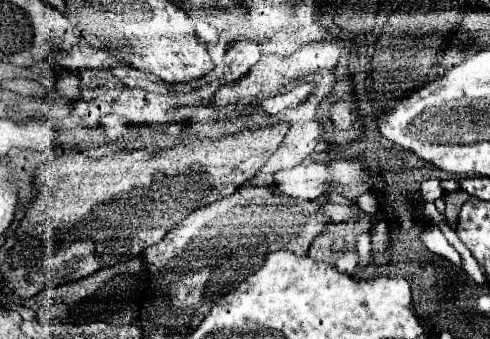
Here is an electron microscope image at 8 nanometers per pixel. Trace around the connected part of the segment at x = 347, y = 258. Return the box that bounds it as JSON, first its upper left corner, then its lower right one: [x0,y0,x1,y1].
[334,251,358,275]

